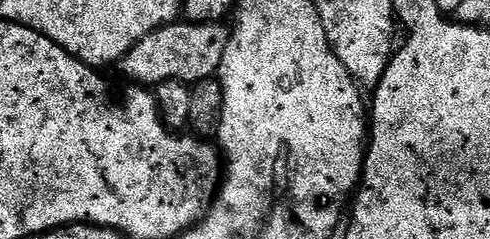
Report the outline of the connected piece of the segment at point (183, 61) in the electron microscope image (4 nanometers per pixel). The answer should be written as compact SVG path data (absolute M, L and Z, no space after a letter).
M175 23L152 31L140 39L120 62L131 82L143 87L156 87L165 81L209 81L221 70L224 51L230 42L231 30L225 24L195 25Z

